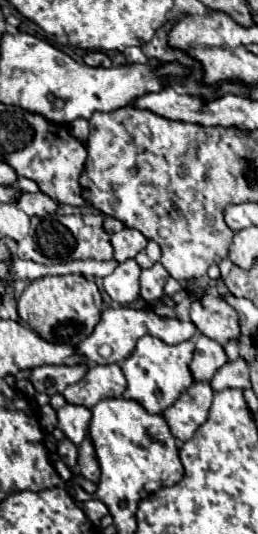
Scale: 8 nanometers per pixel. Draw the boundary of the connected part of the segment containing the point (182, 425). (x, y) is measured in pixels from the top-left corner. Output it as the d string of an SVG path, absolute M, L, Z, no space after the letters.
M195 381L165 413L165 421L171 427L171 433L179 441L187 441L193 433L207 421L209 407L213 401L213 389L209 383Z

